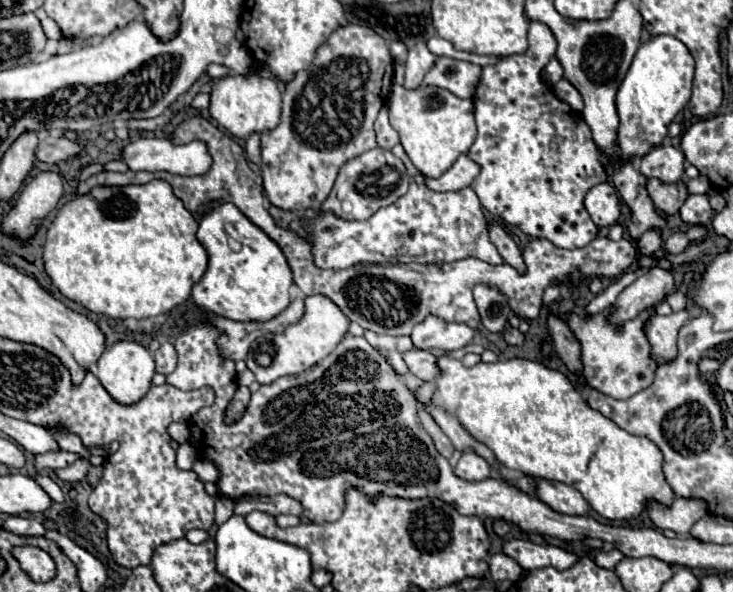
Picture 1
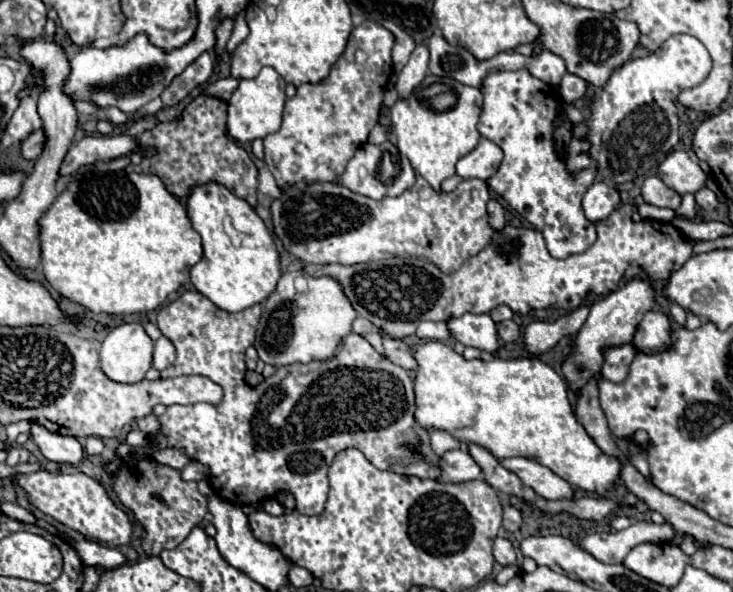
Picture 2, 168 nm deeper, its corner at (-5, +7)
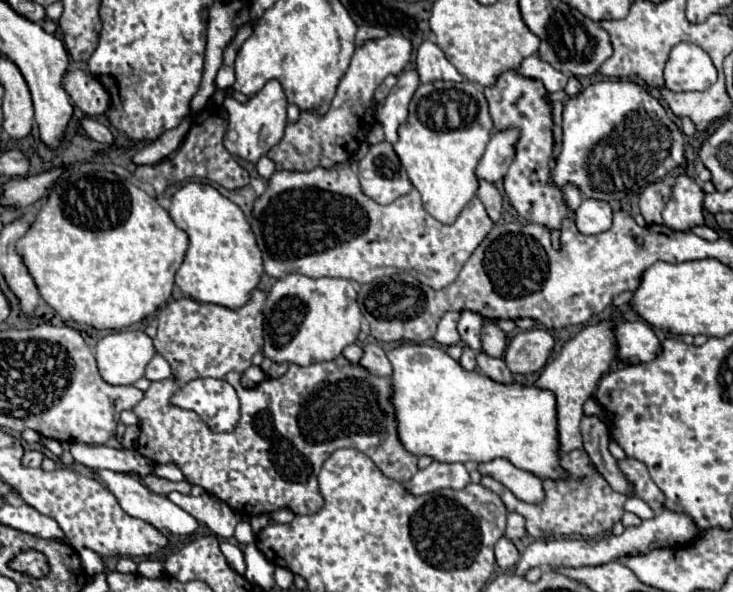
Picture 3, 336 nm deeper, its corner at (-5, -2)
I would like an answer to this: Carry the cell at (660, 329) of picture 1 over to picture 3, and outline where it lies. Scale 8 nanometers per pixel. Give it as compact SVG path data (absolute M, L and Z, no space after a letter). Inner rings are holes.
M624 321L616 327L618 355L622 361L646 363L660 353L660 341L646 321Z

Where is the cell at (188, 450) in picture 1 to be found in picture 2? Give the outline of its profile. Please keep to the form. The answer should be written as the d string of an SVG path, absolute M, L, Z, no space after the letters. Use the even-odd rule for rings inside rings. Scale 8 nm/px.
M164 448L164 450L156 450L154 452L154 458L158 464L164 464L164 466L170 466L174 470L182 470L190 460L188 456L178 450L178 448Z

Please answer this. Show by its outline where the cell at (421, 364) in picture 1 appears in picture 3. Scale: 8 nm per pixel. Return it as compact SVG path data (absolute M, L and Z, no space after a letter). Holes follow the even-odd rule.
M364 343L362 347L364 347L364 357L360 359L360 365L364 365L370 373L390 377L394 369L386 357L386 351L376 343Z

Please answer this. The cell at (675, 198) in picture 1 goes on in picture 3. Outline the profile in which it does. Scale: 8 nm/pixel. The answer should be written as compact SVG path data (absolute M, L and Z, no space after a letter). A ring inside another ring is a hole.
M656 181L644 189L638 205L646 223L662 223L662 211L668 197L670 197L670 185L664 181Z

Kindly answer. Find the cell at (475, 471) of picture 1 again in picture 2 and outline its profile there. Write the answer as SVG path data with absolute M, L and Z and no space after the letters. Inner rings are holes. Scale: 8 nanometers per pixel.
M448 450L440 456L440 482L468 482L468 480L484 480L480 466L472 460L468 452Z

